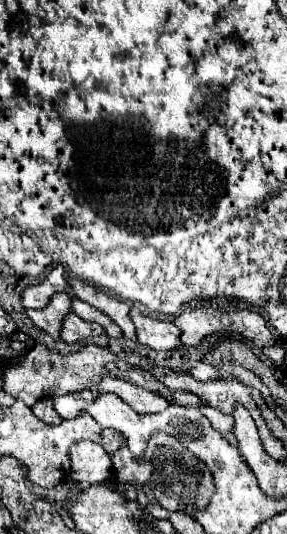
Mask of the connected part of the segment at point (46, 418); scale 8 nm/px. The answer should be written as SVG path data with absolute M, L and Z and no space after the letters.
M50 396L40 398L40 400L32 406L32 412L34 412L42 422L46 422L46 424L60 424L60 422L62 422L60 414L58 414L58 412L54 410L54 406L52 406L52 398L50 398Z

